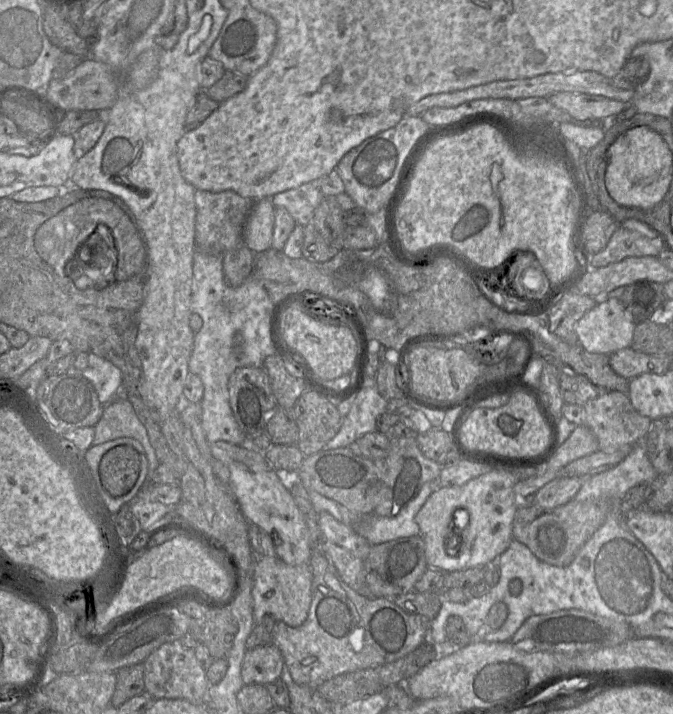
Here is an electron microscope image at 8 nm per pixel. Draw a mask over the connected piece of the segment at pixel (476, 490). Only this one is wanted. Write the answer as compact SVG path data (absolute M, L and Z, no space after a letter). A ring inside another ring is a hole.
M492 470L460 486L436 488L415 517L420 528L419 536L424 541L428 568L453 572L496 562L513 540L513 520L518 509L514 486L518 481L513 471ZM458 509L465 509L468 513L468 525L465 528L457 527Z

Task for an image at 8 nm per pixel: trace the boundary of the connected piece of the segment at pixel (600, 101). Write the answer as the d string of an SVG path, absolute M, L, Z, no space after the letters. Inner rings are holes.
M560 92L542 98L547 98L577 123L610 121L626 107L626 103L618 100L582 93Z

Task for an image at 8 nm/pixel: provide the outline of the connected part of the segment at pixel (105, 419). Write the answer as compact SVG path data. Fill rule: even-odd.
M120 397L103 407L102 417L94 426L95 435L92 444L99 445L122 437L139 441L144 447L149 464L145 487L151 487L152 474L160 463L149 441L147 430L132 404L125 397Z

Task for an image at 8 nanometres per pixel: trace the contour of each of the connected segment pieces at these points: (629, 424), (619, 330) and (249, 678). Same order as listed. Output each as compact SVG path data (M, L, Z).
M602 391L601 394L588 401L584 405L586 412L586 425L578 426L587 426L594 433L598 440L598 447L600 451L603 452L614 452L617 449L625 445L635 445L640 443L646 437L652 420L646 416L641 415L631 404L631 401L626 392L620 391Z
M599 298L597 304L578 320L575 331L579 345L586 351L611 355L631 346L635 325L619 299Z
M273 643L246 651L241 668L244 685L266 686L278 680L284 673L284 658Z

